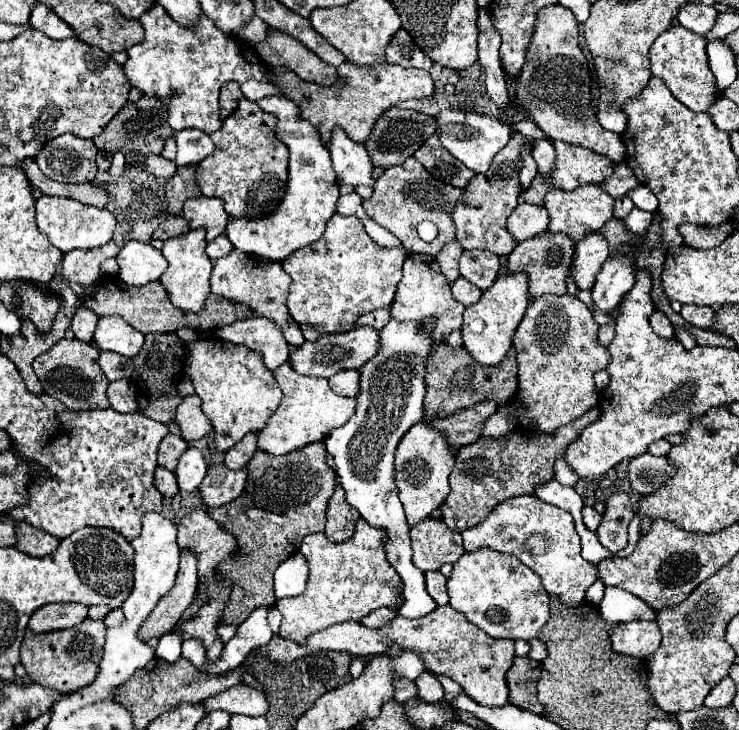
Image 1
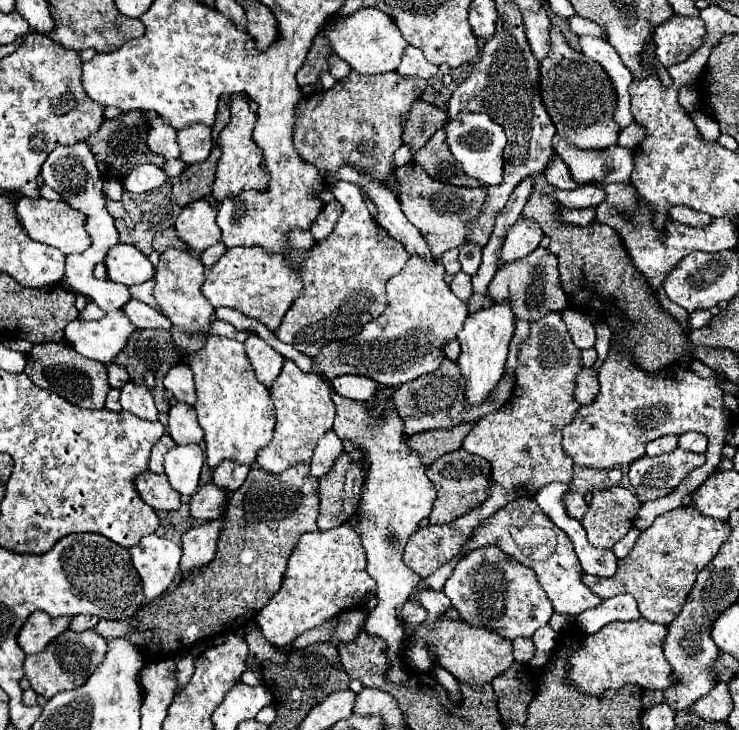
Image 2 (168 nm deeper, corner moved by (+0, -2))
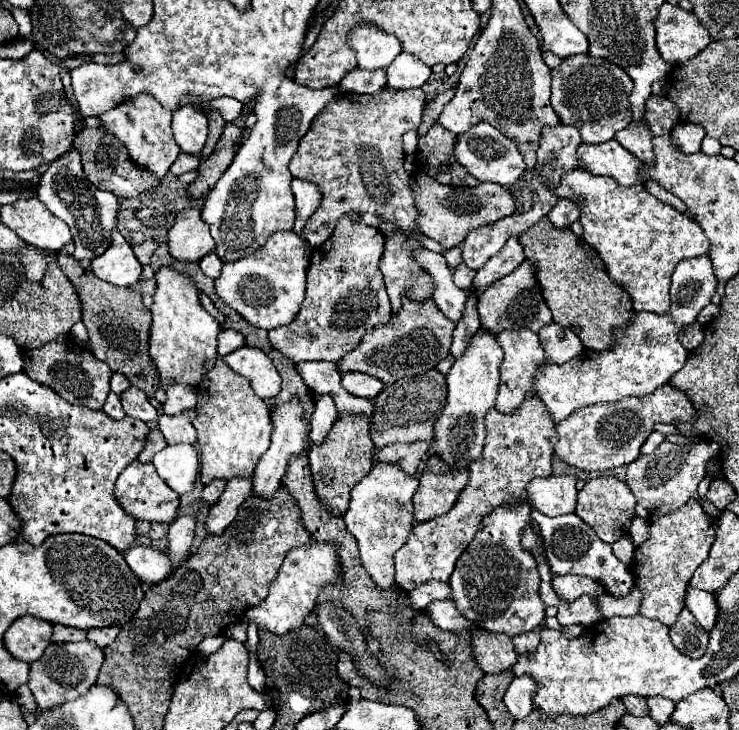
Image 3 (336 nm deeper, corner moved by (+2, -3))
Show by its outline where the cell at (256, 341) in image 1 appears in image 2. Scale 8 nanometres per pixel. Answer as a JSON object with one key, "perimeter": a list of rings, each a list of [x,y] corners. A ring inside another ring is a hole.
{"perimeter":[[[248,336],[244,346],[246,346],[246,356],[256,372],[256,378],[264,386],[272,388],[274,380],[278,378],[278,374],[282,370],[284,358],[274,348],[270,348],[260,336]]]}

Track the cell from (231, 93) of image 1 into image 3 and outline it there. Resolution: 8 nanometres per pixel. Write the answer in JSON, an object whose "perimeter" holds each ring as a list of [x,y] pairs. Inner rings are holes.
{"perimeter":[[[216,109],[208,113],[208,123],[210,123],[210,133],[208,133],[208,141],[206,141],[206,145],[204,145],[202,159],[206,159],[206,157],[214,151],[214,145],[216,145],[216,141],[220,139],[220,135],[222,135],[222,131],[224,131],[224,125],[226,125],[226,121],[224,121],[222,115],[220,115],[220,111],[216,111]]]}

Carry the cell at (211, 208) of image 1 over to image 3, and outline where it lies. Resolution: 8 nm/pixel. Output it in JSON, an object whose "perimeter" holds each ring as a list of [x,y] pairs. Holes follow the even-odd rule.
{"perimeter":[[[182,209],[168,231],[170,253],[180,261],[200,261],[214,251],[214,239],[200,209]]]}

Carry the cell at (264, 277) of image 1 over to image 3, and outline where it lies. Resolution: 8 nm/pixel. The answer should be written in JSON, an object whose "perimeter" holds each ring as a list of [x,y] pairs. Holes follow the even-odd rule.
{"perimeter":[[[276,231],[260,249],[244,259],[226,261],[220,275],[214,279],[216,297],[238,311],[250,325],[262,329],[276,329],[290,323],[304,301],[308,269],[308,245],[302,235],[294,231]]]}

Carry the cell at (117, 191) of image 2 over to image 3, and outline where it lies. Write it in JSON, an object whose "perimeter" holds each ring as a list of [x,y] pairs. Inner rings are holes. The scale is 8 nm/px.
{"perimeter":[[[117,228],[112,231],[110,247],[104,255],[92,261],[90,269],[94,271],[94,275],[116,287],[132,287],[142,273],[140,261],[134,257],[128,241],[118,233]]]}

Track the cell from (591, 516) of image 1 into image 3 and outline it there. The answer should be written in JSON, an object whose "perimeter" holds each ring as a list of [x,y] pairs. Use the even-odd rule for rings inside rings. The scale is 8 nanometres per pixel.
{"perimeter":[[[546,477],[532,479],[528,483],[528,501],[532,507],[542,511],[544,515],[556,517],[574,513],[576,507],[576,477]]]}

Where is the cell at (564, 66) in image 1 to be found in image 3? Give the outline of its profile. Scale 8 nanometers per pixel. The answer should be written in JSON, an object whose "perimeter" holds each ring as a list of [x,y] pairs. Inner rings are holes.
{"perimeter":[[[572,55],[572,57],[562,59],[558,69],[552,69],[550,103],[556,111],[556,115],[560,117],[560,123],[574,125],[582,135],[582,143],[588,143],[588,145],[598,145],[598,143],[614,139],[616,131],[624,129],[630,123],[630,119],[632,119],[630,105],[628,105],[630,91],[632,91],[632,79],[626,75],[626,71],[622,67],[610,63],[608,59],[598,59],[592,55]]]}

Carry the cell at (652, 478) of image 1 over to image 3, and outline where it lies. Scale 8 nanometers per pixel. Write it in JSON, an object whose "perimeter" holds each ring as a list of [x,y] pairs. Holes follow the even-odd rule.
{"perimeter":[[[702,439],[698,443],[672,443],[666,441],[650,455],[640,455],[626,471],[626,483],[636,497],[636,515],[646,521],[654,521],[682,507],[690,497],[700,497],[696,487],[706,475],[706,467],[720,455],[720,447],[714,441]]]}

